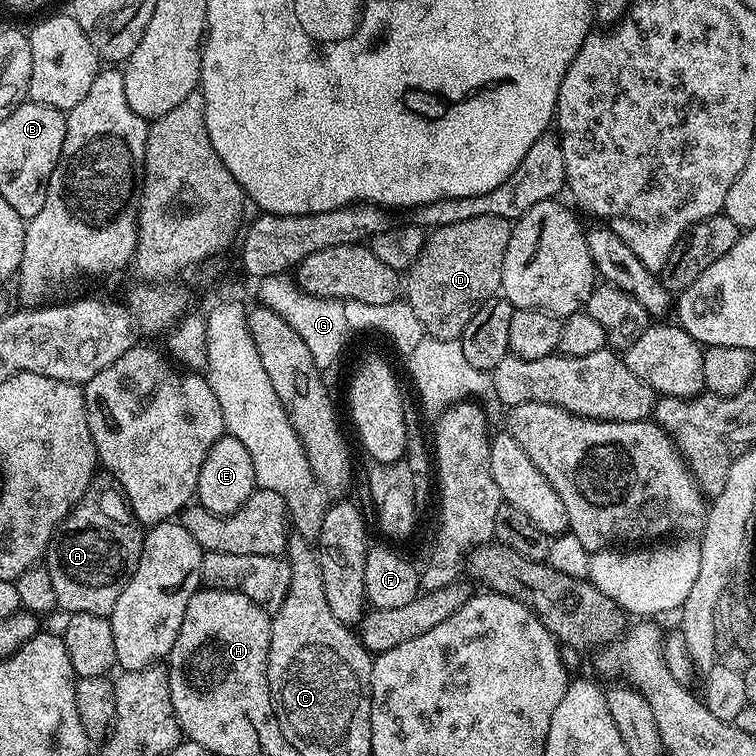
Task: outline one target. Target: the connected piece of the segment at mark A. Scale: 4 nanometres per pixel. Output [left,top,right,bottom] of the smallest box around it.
[46,474,144,617]

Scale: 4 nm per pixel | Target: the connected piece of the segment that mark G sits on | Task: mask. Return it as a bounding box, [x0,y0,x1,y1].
[259,275,350,370]

